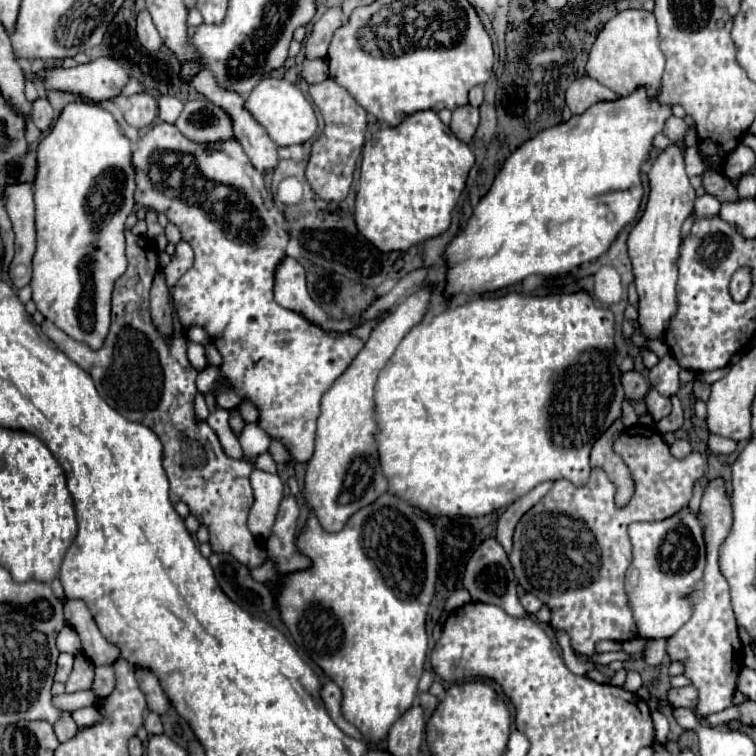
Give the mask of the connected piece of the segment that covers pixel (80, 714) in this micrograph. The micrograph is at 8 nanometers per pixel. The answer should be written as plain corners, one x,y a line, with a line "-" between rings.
90,707
88,711
72,711
72,719
76,721
76,725
78,725
80,729
84,729
84,727
92,727
92,725
100,723
102,715
100,715
98,709

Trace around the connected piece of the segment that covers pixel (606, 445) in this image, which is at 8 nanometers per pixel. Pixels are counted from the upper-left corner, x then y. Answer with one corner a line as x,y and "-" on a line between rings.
620,419
614,421
606,429
606,433
594,443
592,455
590,455
590,465
604,469
606,475
612,479
612,483
618,487
618,493
616,493
618,505
626,505
634,493
630,471
624,465
624,461
614,453
614,441
620,437
622,431
624,431
624,423

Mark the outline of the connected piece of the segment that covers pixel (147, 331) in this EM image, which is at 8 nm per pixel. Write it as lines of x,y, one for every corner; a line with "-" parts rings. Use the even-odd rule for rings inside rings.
126,231
126,257
128,269
114,285
112,323
100,349
90,349
88,345
68,337
50,319
44,319
40,329
72,361
80,361
78,365
92,375
100,397
114,411
124,415
128,421
144,423
160,437
164,445
162,465
170,481
170,501
184,501
190,507
190,513
194,513
200,523
208,525
212,551
230,553
242,565
254,569
266,559
266,549
262,549
258,539
254,539
246,527
246,517
254,503
250,473
256,469
256,457
268,451
272,437
260,425
248,423
242,433
242,443
248,443
248,447
244,447
244,457
236,461
224,455
218,437
208,423
194,429
176,427
172,423
174,411
194,401
198,393
198,371
194,371
186,359
186,335
180,331
164,337
150,319
150,285
158,271
158,253
154,245
146,237
-
224,507
232,507
232,511
224,511

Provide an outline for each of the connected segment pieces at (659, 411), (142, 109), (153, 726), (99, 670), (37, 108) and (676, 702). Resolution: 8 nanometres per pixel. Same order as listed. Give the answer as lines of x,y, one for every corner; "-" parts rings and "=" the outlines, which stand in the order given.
650,389
650,391
648,391
648,395
646,395
646,405
648,405
648,411
652,413
652,417
654,417
656,421
660,421
662,417
670,415
670,411
672,411
670,399
664,397
664,395
660,395
656,389
=
140,93
140,95
130,95
130,109
124,113
124,119
128,125
142,129
148,127
156,115
158,115
158,103
154,97
150,97
148,93
=
150,713
150,715
146,717
146,721
144,721
144,727
146,727
148,735
162,733
162,721
160,721
160,717
158,717
156,713
=
100,665
96,667
96,679
92,685
92,691
100,697
108,697
116,687
116,675
114,665
=
38,97
32,103
32,121
40,131
48,131
50,129
52,121
54,121
54,111
52,111
52,107
50,107
46,97
=
692,685
682,687
682,689
670,689
670,691
668,691
668,701
670,701
670,705
674,705
674,707
694,709
696,703
698,703
698,691
696,691
696,687
692,687

